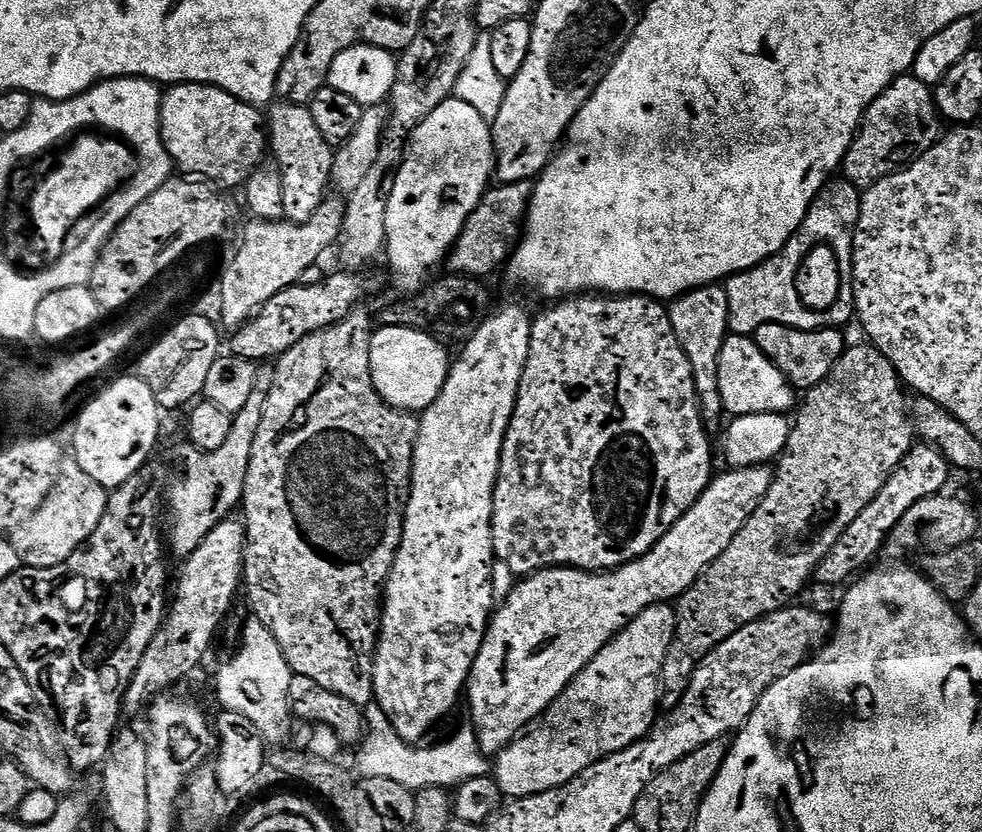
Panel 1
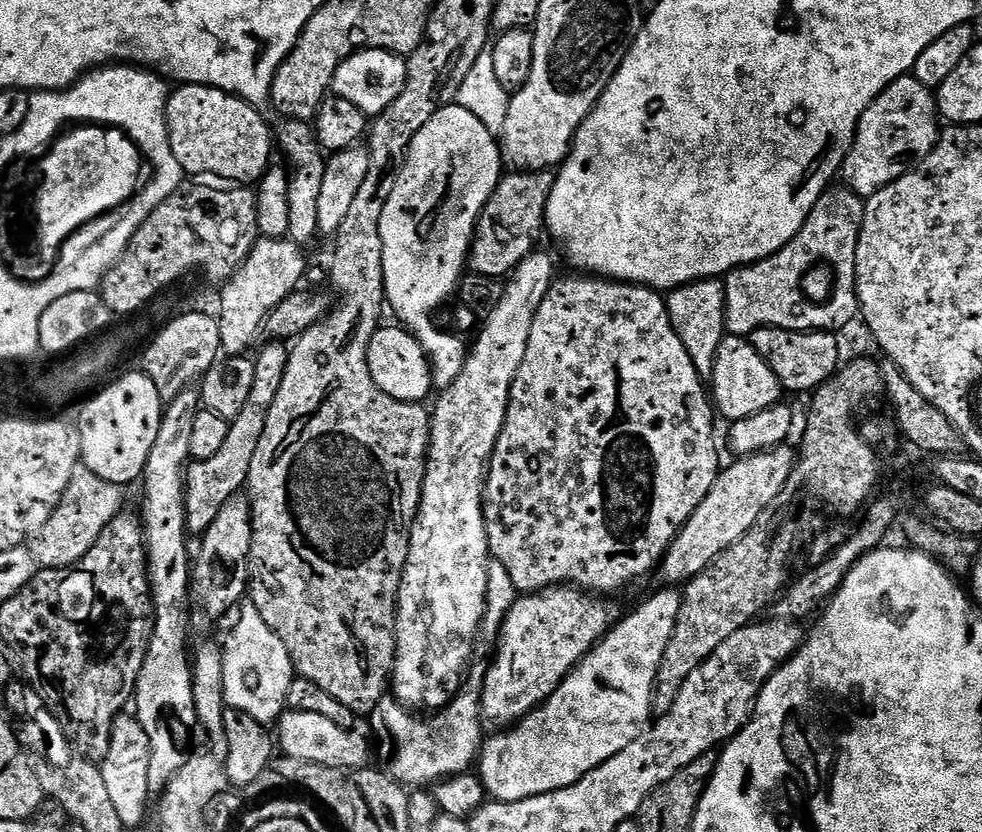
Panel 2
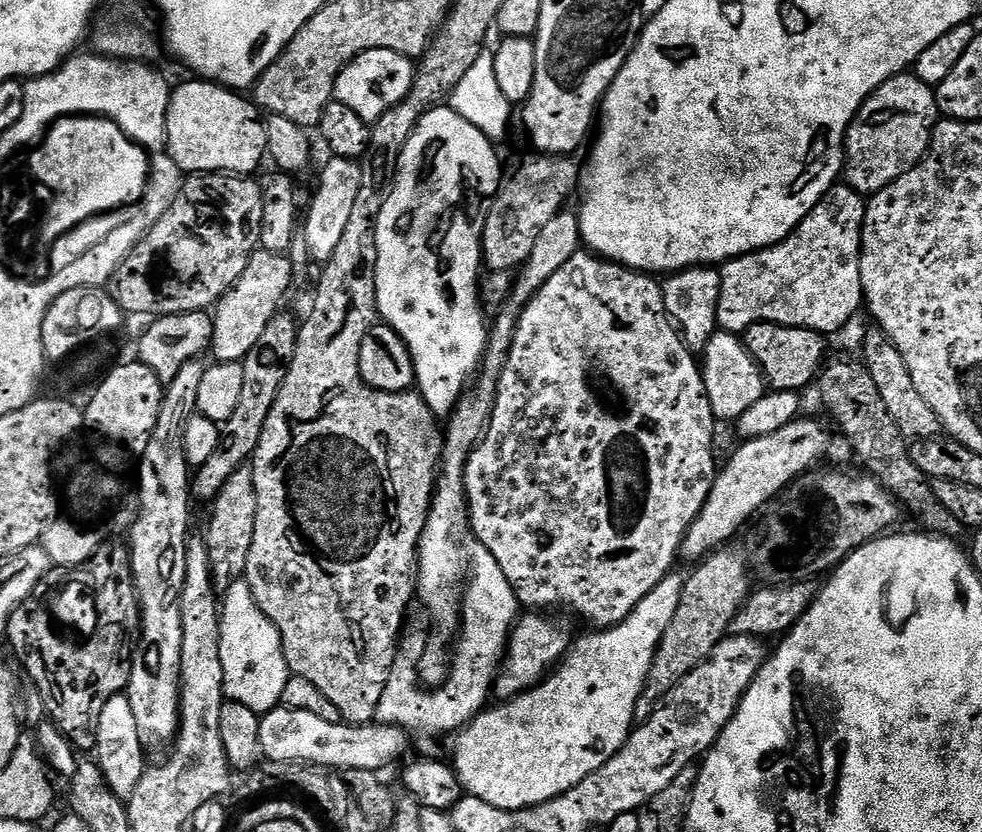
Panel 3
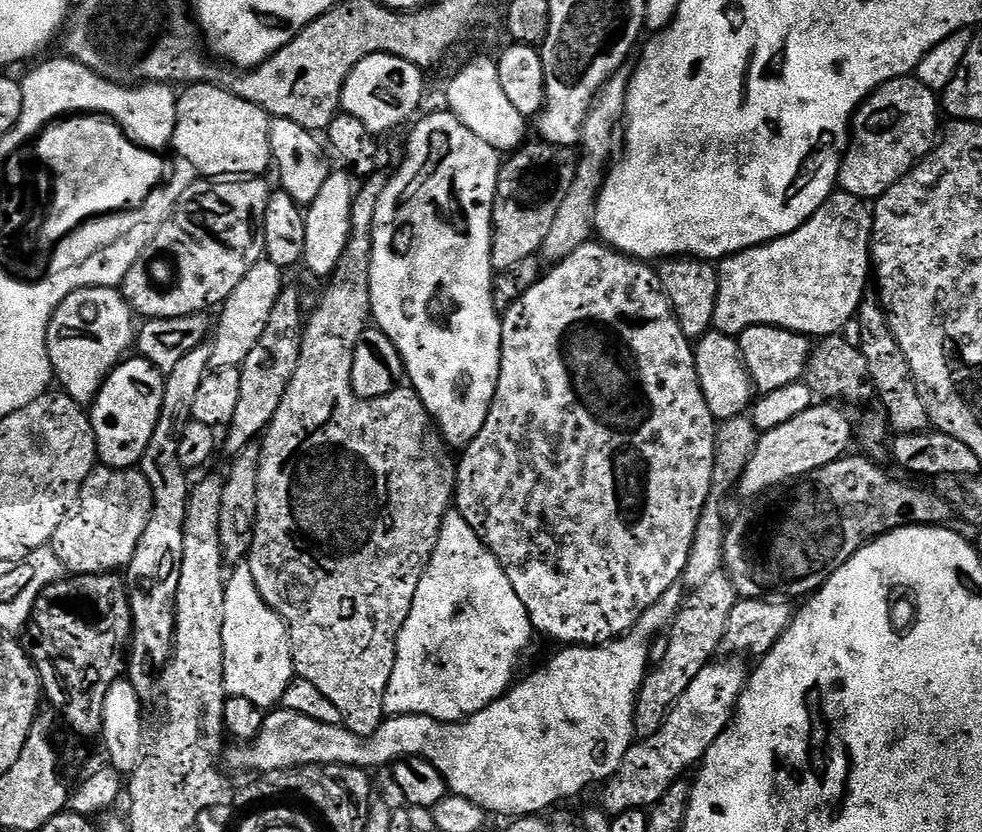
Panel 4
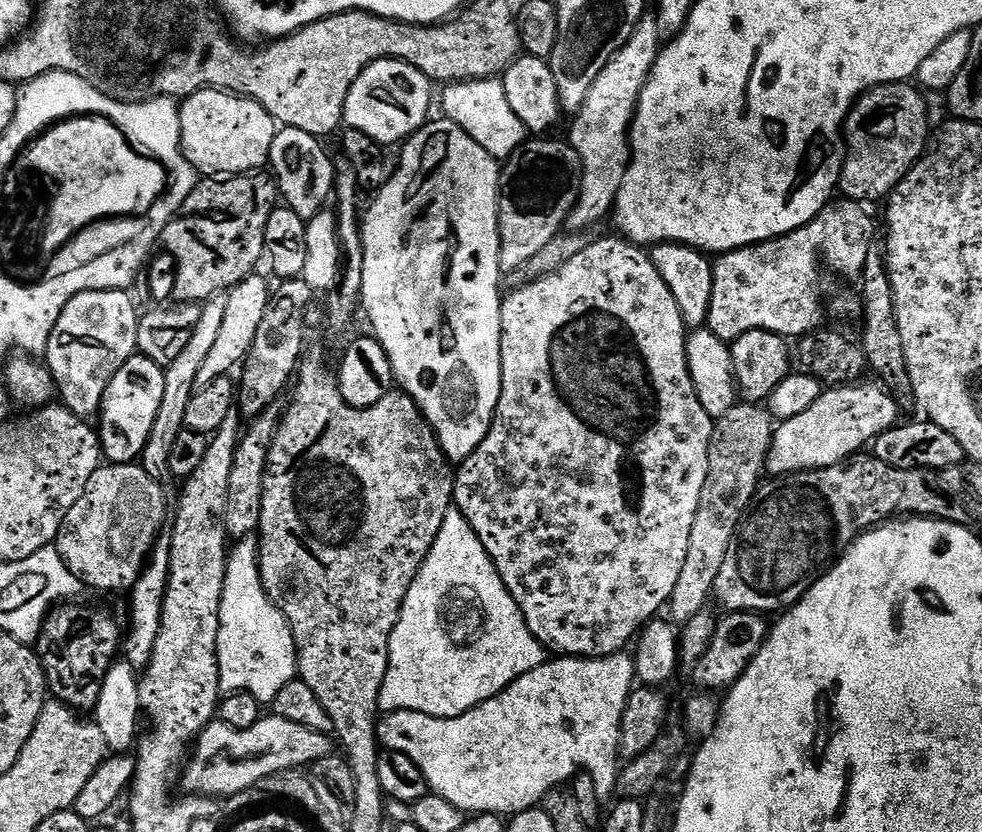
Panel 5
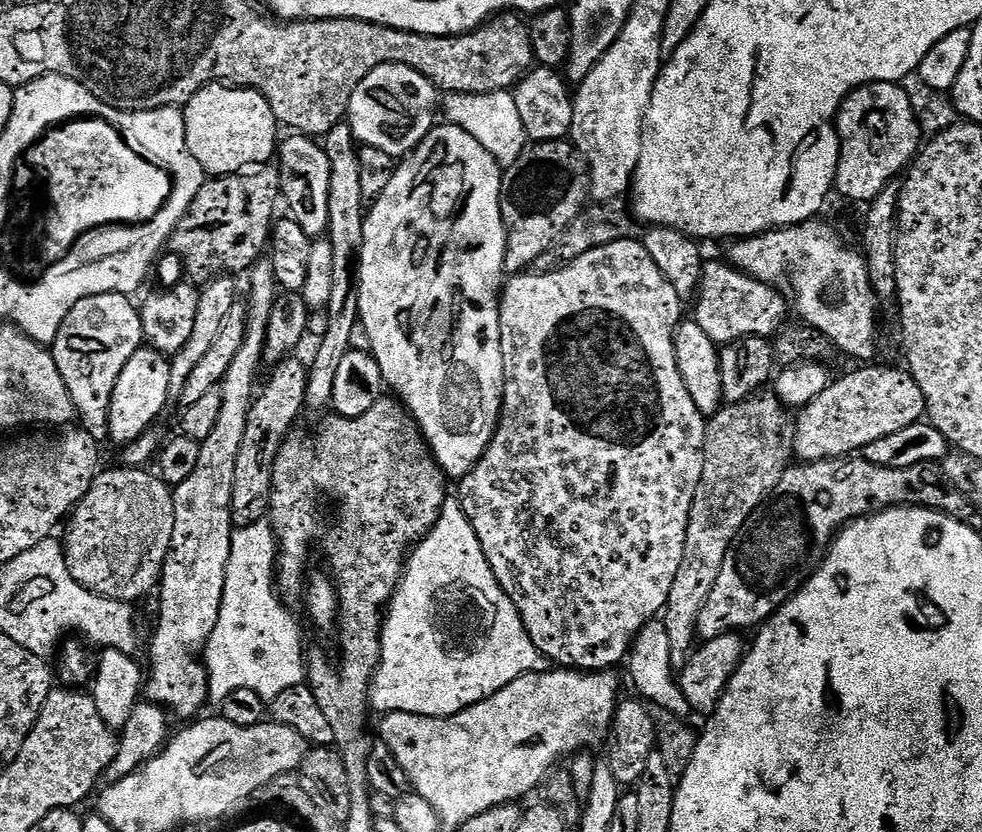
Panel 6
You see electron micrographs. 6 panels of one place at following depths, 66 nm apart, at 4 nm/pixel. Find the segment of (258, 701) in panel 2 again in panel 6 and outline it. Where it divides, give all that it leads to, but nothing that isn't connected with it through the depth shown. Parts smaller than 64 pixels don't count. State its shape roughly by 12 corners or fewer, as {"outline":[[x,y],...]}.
{"outline":[[267,519],[233,531],[208,694],[305,683]]}

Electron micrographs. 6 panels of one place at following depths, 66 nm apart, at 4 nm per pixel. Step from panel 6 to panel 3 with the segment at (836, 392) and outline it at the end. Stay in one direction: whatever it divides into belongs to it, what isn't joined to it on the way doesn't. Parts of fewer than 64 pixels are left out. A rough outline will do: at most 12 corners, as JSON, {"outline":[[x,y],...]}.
{"outline":[[816,420],[754,436],[721,467],[684,536],[717,551],[828,444]]}

